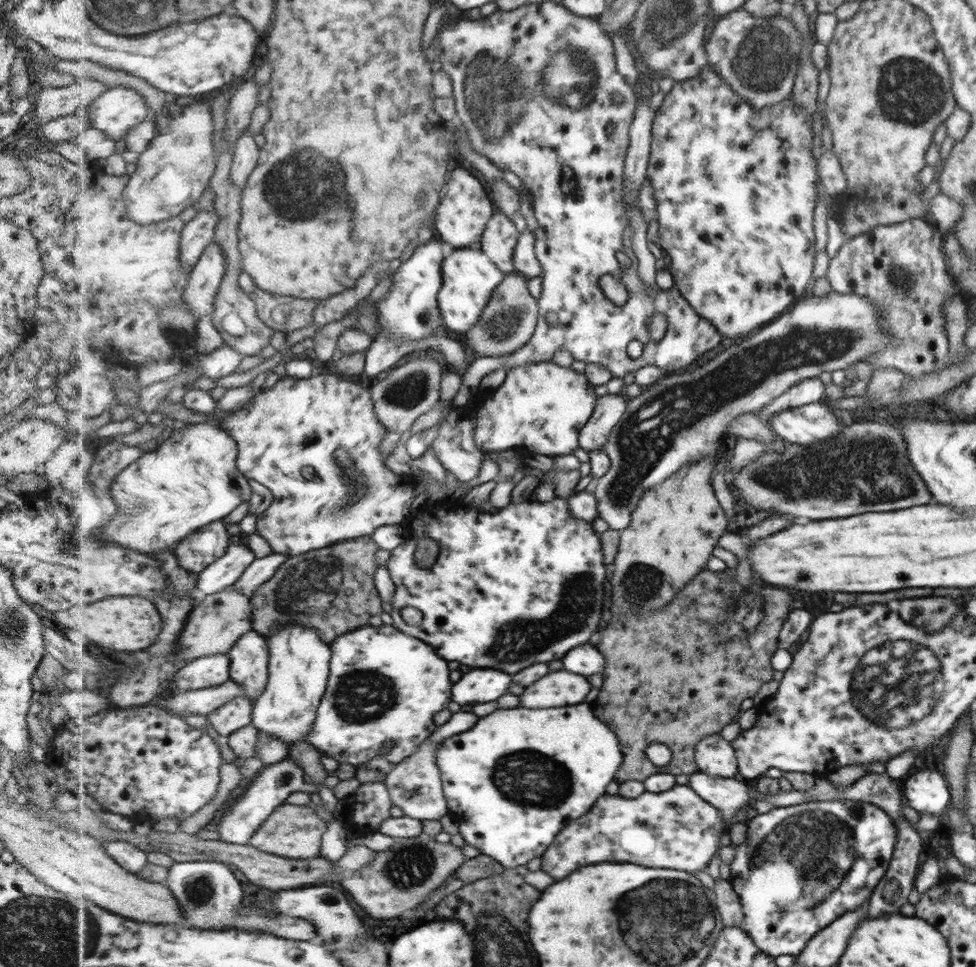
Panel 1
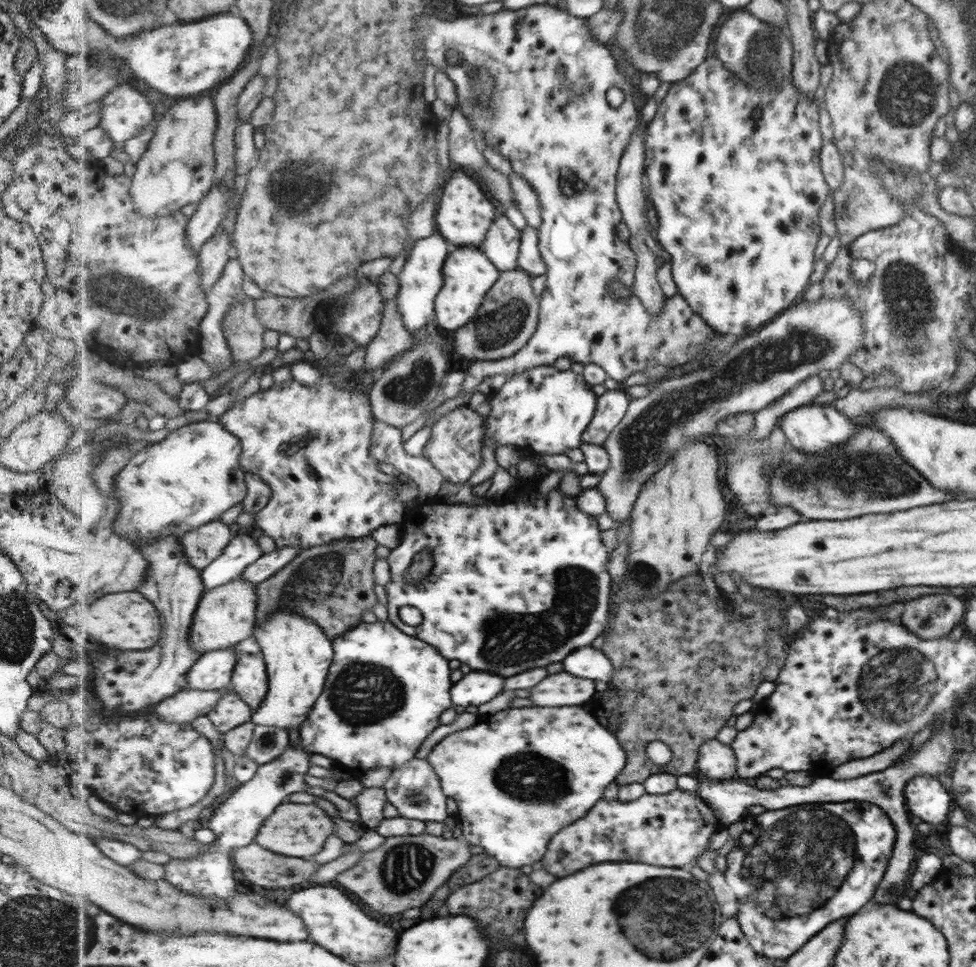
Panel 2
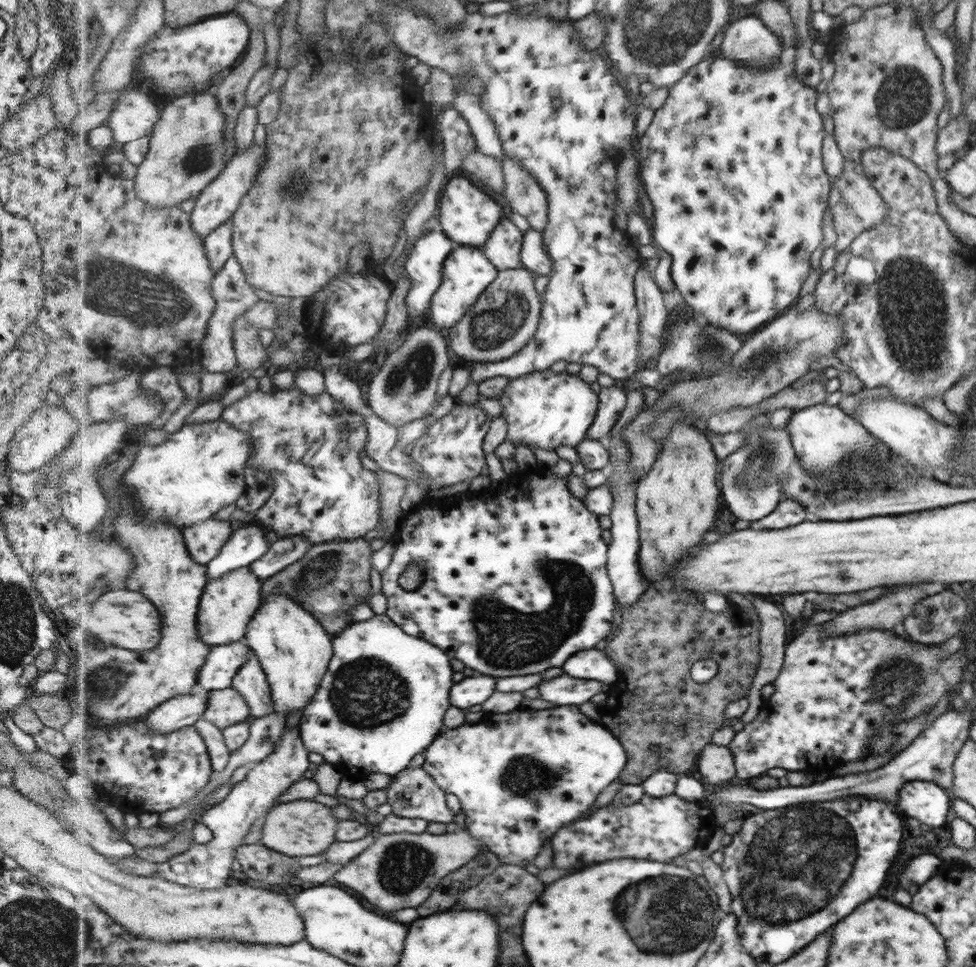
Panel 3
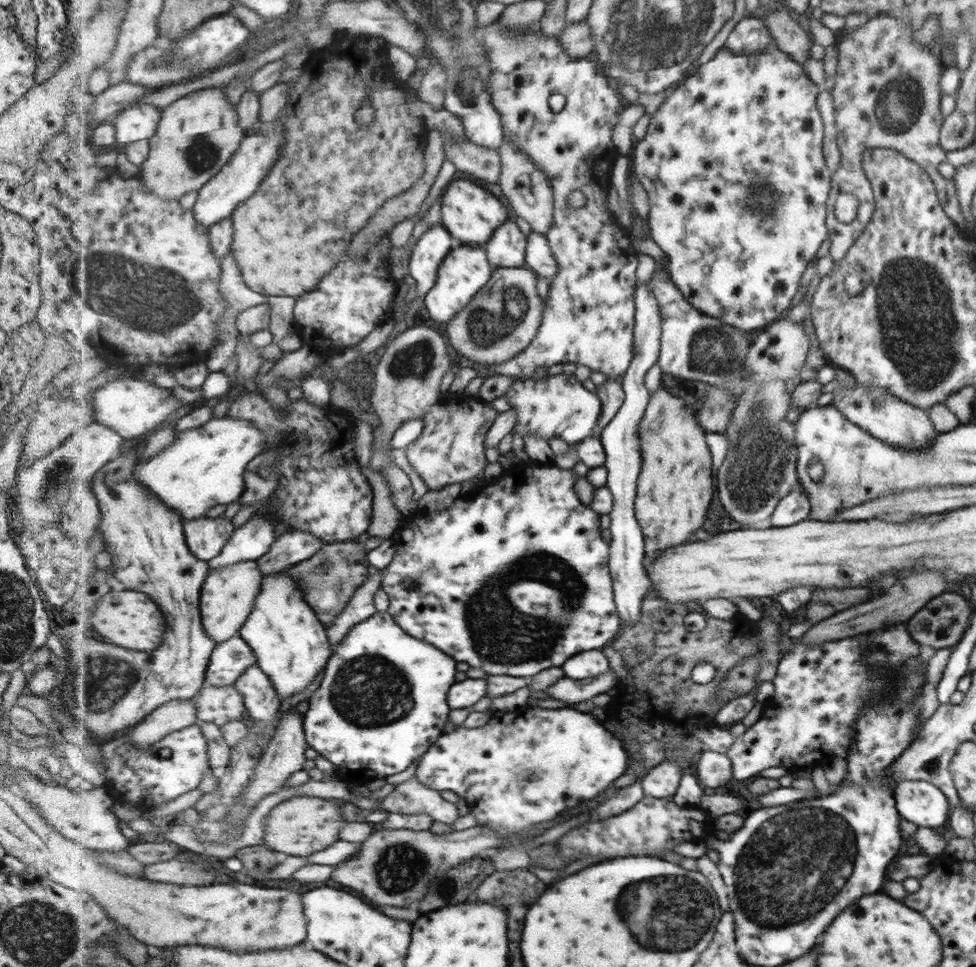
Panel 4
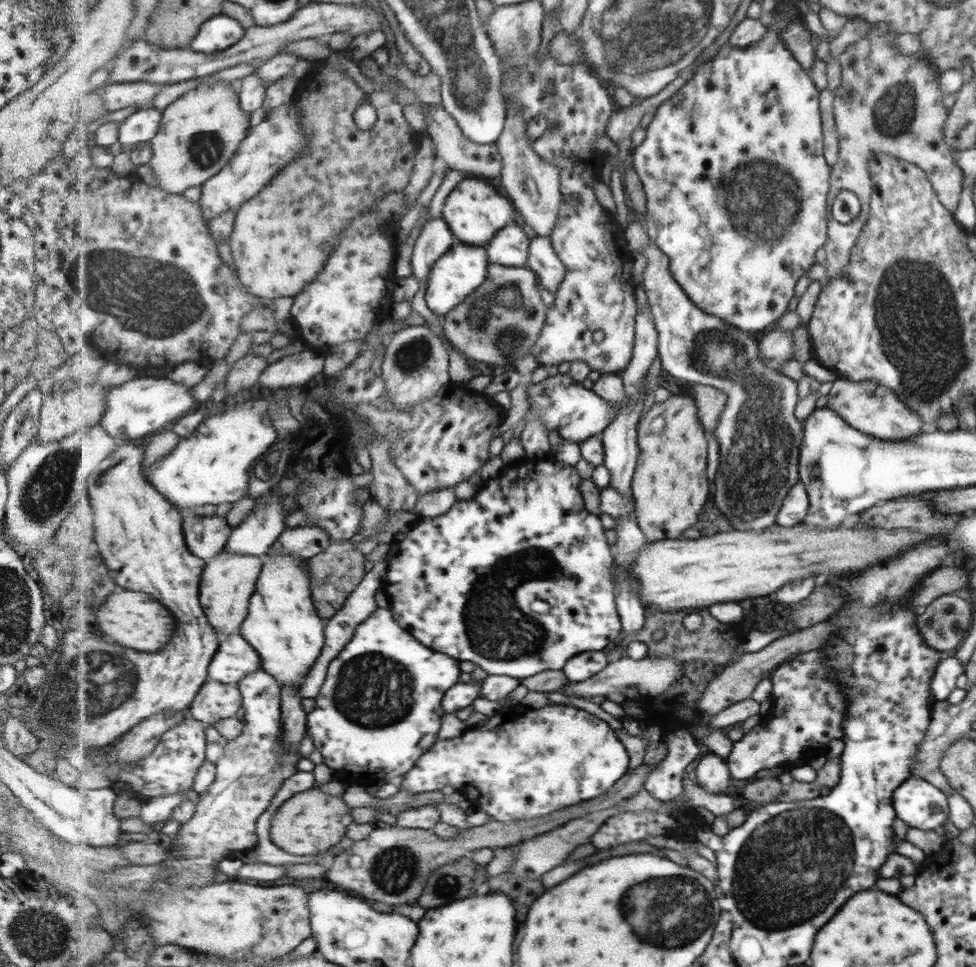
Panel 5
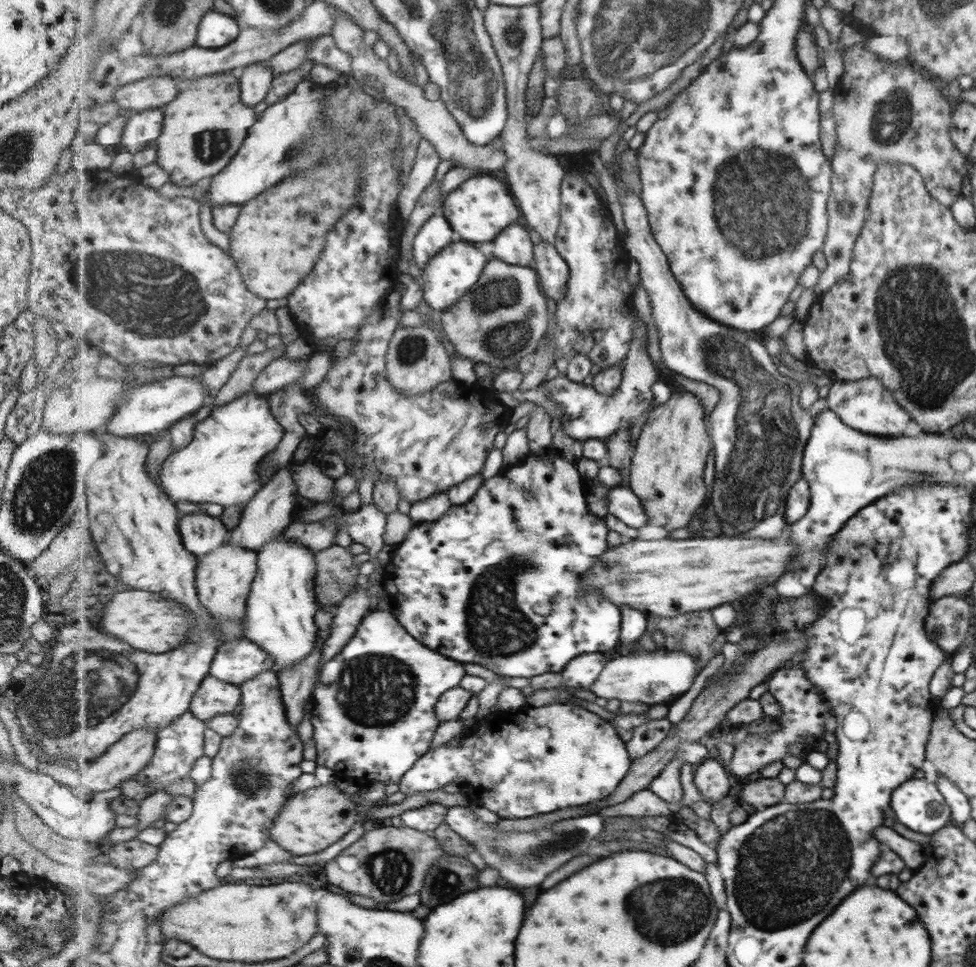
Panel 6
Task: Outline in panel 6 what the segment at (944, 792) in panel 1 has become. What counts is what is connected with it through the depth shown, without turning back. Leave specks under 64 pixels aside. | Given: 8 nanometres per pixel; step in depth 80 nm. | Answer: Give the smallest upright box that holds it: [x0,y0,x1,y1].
[891,779,949,835]

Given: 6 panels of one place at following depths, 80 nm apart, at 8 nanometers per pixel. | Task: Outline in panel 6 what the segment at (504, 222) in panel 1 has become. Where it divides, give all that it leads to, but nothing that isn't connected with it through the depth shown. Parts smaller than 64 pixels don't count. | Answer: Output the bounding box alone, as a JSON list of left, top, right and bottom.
[489,224,534,267]

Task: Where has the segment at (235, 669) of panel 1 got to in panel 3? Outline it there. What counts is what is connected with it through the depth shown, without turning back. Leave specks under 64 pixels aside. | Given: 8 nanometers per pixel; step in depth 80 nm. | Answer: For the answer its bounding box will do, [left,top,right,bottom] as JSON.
[232,648,274,719]

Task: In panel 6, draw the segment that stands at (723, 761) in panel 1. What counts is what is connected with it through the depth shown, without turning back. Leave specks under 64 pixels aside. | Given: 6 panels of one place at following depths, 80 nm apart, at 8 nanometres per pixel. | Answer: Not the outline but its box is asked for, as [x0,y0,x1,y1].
[694,759,732,803]

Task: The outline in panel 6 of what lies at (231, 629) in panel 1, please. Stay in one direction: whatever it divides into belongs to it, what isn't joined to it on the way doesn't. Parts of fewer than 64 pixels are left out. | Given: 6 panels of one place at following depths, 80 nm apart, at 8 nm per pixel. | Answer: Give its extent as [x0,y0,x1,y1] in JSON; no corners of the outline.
[196,540,259,621]

